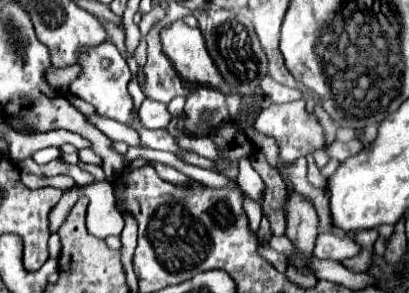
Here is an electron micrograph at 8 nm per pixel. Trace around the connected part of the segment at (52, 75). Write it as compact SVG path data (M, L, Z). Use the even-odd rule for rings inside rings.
M80 65L64 67L64 69L50 67L48 71L50 71L50 73L48 73L48 81L50 81L50 85L52 85L52 87L56 85L56 89L62 91L62 89L68 89L68 85L82 73L82 67L80 67Z

